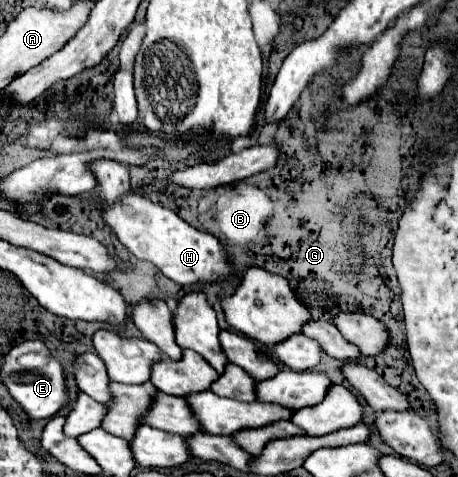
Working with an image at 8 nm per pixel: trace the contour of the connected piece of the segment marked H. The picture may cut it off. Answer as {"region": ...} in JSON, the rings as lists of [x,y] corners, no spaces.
{"region":[[[110,158],[94,160],[90,166],[98,180],[98,198],[102,202],[102,218],[118,236],[118,240],[140,260],[152,262],[160,272],[180,286],[200,282],[200,280],[220,280],[232,274],[226,254],[216,236],[200,232],[184,222],[172,210],[154,204],[152,200],[138,196],[130,184],[130,172],[126,164],[114,162]]]}

